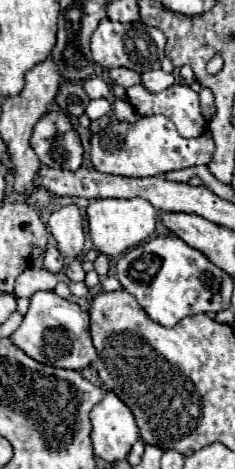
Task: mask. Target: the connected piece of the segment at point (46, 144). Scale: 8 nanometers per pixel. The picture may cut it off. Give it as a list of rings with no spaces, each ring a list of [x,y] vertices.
[[[62,110],[46,112],[36,124],[30,146],[44,166],[60,170],[78,170],[84,158],[84,148],[70,116]]]

